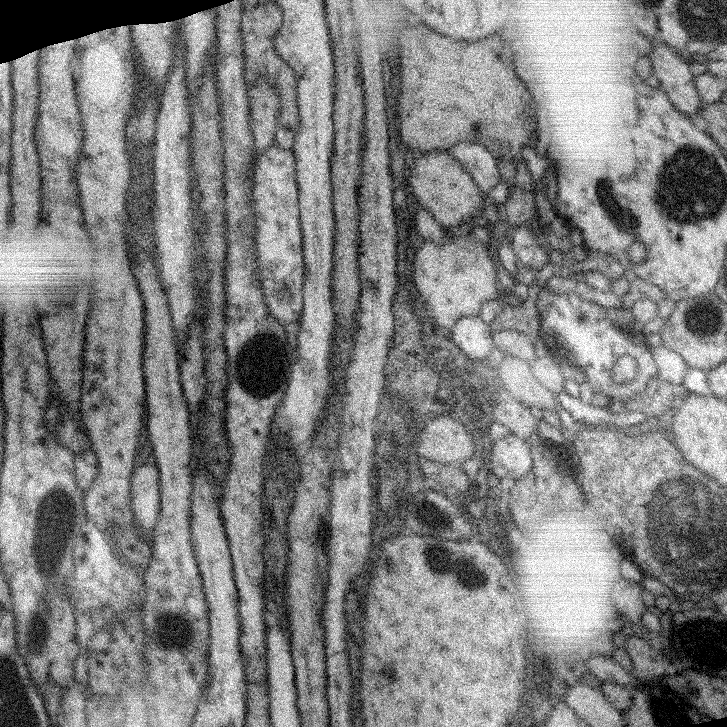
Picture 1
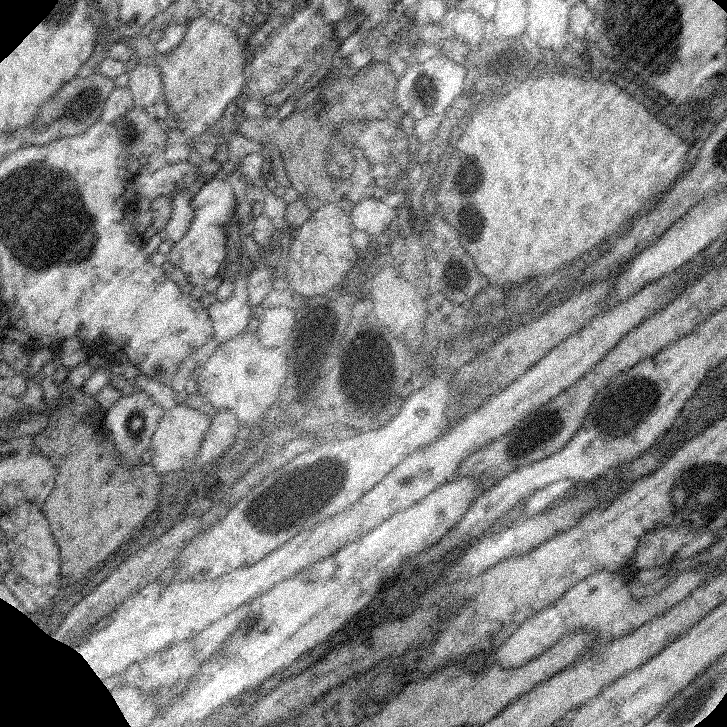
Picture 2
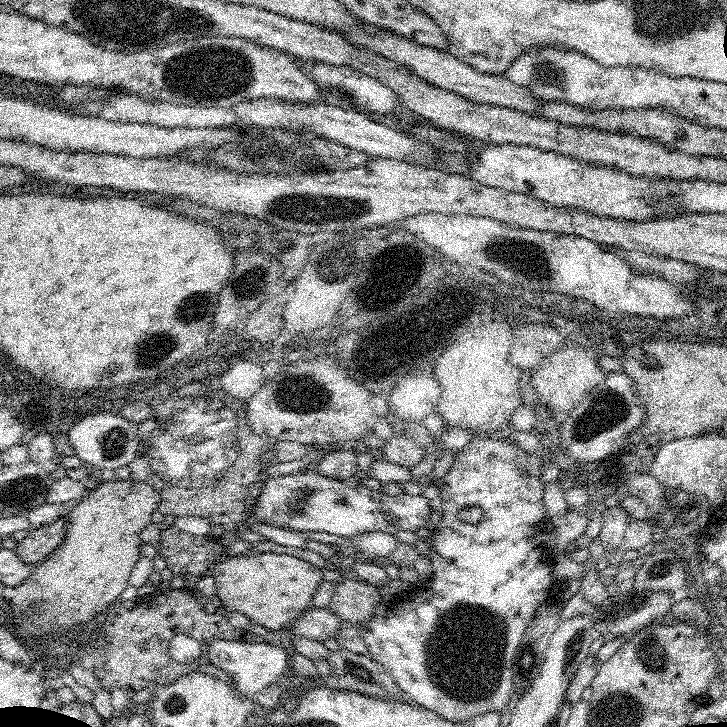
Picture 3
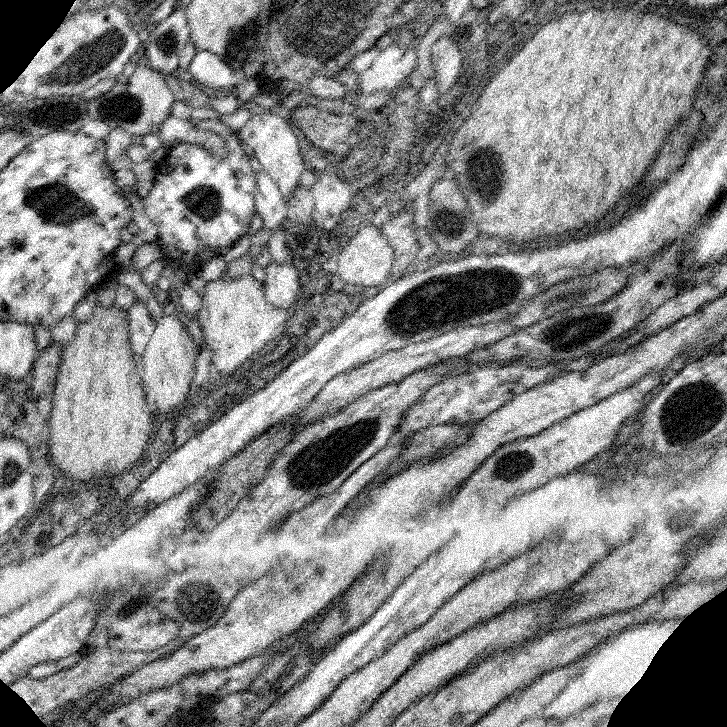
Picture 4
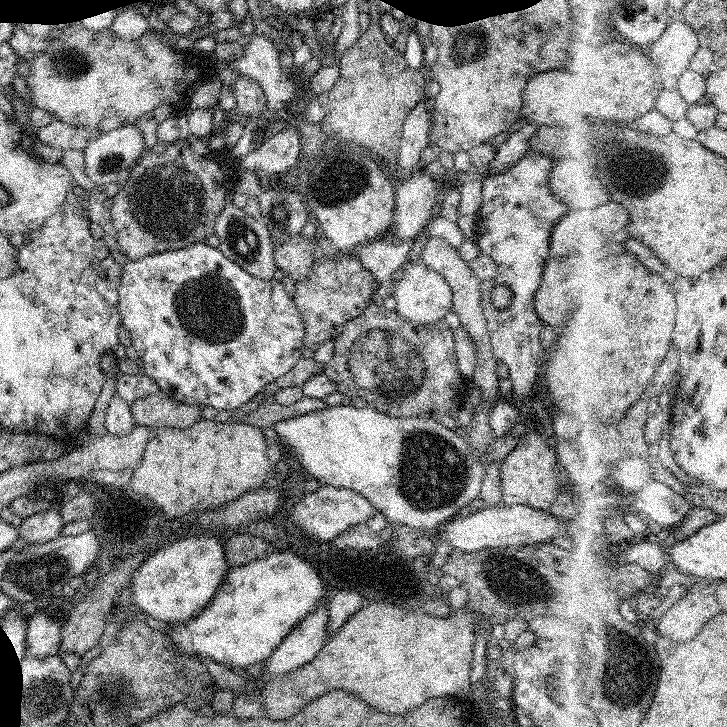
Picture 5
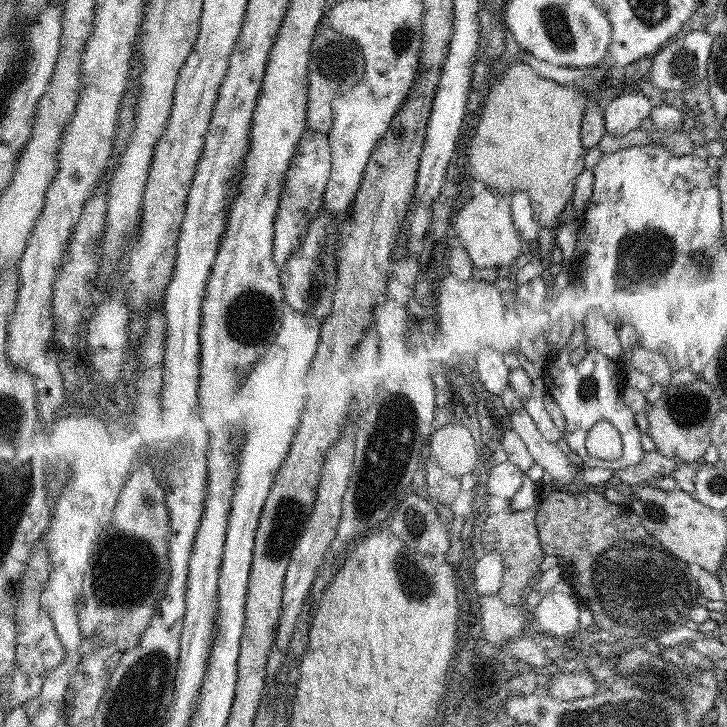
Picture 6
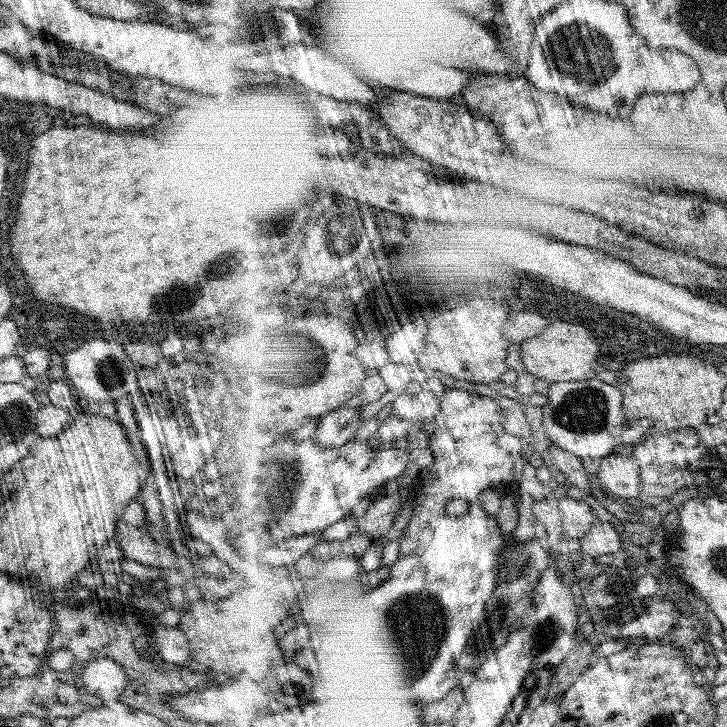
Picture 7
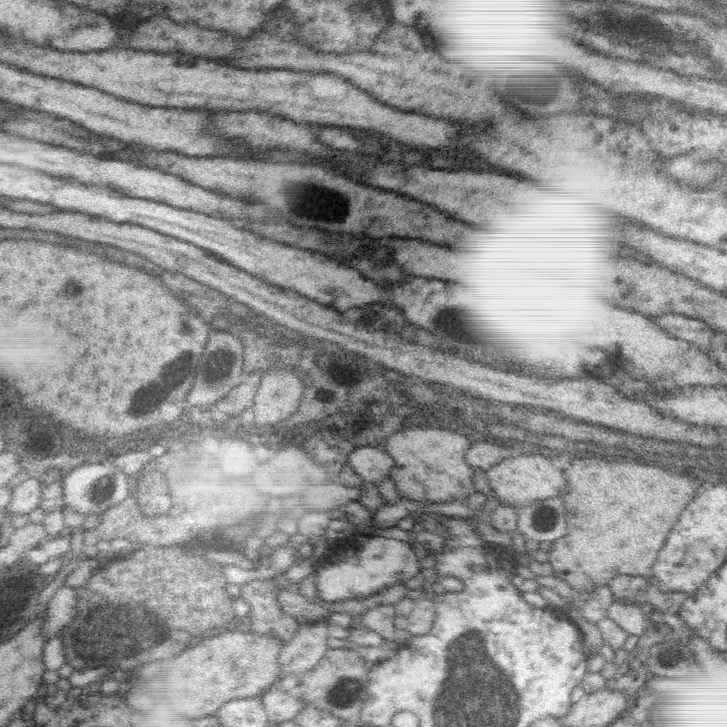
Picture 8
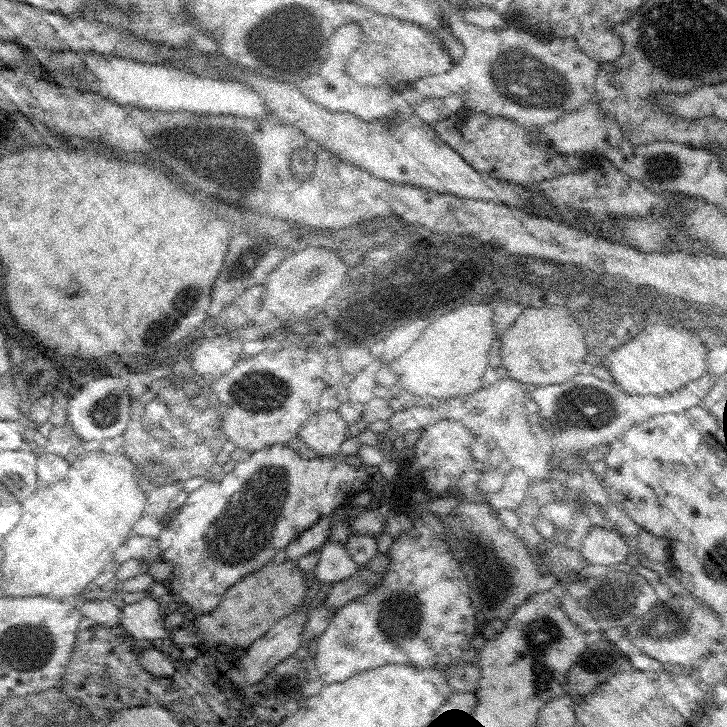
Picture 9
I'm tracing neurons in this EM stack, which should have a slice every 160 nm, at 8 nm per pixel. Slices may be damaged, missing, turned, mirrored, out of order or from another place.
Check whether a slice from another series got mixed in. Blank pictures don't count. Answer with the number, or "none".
5

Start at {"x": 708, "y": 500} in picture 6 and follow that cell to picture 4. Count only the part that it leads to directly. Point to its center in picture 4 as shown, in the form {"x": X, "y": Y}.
{"x": 164, "y": 43}

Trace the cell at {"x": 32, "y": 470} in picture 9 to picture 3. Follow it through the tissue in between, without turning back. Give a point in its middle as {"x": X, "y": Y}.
{"x": 9, "y": 490}

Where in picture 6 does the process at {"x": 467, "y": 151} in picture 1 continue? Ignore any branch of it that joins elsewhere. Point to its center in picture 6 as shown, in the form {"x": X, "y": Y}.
{"x": 523, "y": 214}

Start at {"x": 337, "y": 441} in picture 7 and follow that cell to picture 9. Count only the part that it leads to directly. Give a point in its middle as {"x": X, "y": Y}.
{"x": 323, "y": 432}

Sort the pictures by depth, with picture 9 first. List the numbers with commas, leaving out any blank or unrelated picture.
9, 7, 3, 2, 8, 1, 6, 4

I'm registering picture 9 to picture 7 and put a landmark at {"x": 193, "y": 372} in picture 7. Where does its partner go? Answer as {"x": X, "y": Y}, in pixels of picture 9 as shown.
{"x": 171, "y": 402}

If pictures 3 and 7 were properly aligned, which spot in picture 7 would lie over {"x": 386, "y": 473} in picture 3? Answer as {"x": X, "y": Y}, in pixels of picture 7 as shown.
{"x": 368, "y": 431}

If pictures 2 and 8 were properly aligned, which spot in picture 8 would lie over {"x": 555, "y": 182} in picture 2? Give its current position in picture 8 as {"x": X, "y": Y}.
{"x": 111, "y": 317}

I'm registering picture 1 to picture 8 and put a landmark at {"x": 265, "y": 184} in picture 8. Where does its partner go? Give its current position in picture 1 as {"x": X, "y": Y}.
{"x": 210, "y": 519}

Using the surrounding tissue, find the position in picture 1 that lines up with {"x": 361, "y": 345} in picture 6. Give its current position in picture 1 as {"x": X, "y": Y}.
{"x": 363, "y": 356}

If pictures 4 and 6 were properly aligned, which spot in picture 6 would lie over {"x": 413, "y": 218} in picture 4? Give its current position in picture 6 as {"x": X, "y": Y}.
{"x": 450, "y": 515}

